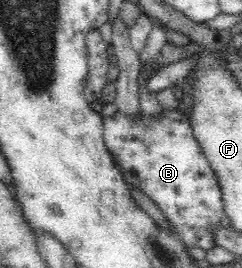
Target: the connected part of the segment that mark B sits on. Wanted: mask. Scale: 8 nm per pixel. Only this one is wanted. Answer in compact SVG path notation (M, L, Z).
M166 110L160 119L142 115L140 120L140 117L132 119L124 113L116 112L112 116L103 117L103 140L112 161L121 171L123 180L131 183L131 187L140 189L158 205L166 220L172 225L172 234L178 236L184 246L198 247L204 251L216 246L212 229L220 227L220 221L225 214L222 191L207 157L193 134L186 114L177 110Z

